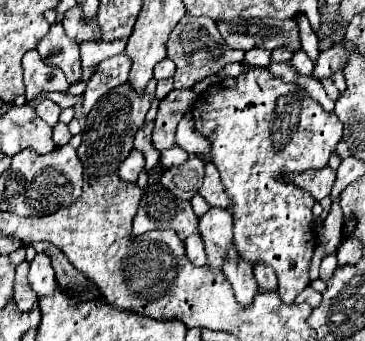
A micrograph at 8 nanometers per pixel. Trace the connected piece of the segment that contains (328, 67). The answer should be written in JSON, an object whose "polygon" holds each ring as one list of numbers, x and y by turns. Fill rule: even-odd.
{"polygon":[[333,45,331,49,327,49,319,55,319,61,315,63,313,75,317,79,321,79,321,77,329,77,333,71,343,71,345,61,347,61,347,53,343,51,343,47]]}

